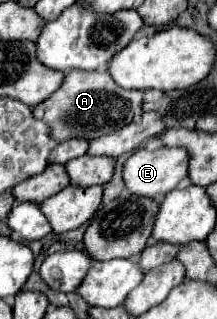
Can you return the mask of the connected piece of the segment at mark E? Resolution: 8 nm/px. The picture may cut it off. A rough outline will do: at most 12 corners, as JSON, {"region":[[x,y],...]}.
{"region":[[139,148],[123,166],[131,194],[163,200],[187,178],[187,150]]}

